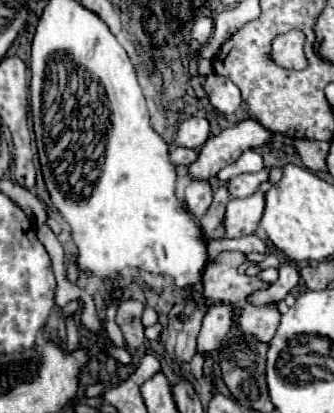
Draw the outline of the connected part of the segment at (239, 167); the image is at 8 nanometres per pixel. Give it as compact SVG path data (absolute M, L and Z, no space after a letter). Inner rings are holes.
M250 149L250 151L244 151L232 165L224 167L224 169L218 173L218 179L220 179L220 183L226 183L226 181L230 181L232 177L236 177L236 175L240 175L240 173L260 171L262 167L264 167L262 155L258 155L254 149Z

